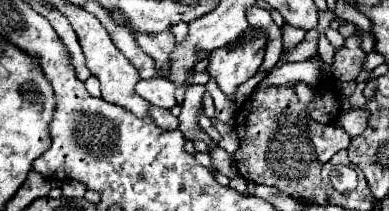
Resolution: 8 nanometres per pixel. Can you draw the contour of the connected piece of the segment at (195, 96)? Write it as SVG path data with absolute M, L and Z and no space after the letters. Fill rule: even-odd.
M190 85L188 87L186 99L182 103L182 113L180 113L180 131L190 141L204 141L210 151L218 144L208 137L208 133L198 125L200 115L204 115L204 105L202 105L204 93L206 93L204 85Z

